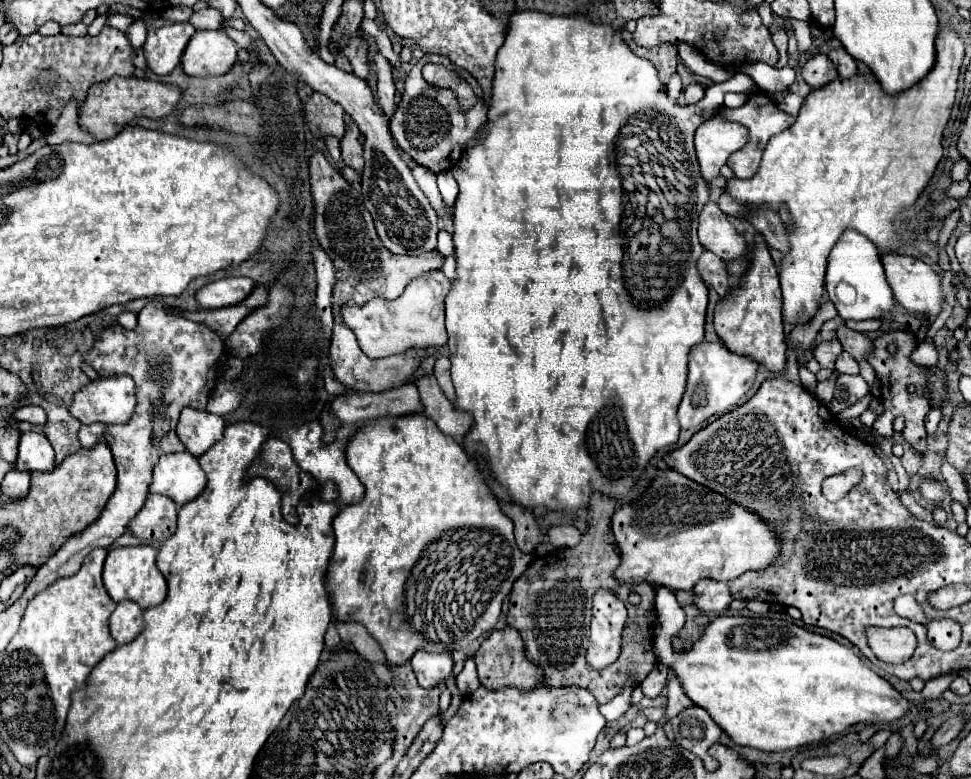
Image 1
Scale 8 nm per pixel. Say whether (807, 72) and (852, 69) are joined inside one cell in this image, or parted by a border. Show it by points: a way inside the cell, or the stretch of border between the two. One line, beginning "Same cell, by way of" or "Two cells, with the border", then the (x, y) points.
Two cells, with the border (826, 51), (828, 58), (830, 58), (830, 60), (834, 63), (834, 66), (836, 67), (838, 77)

